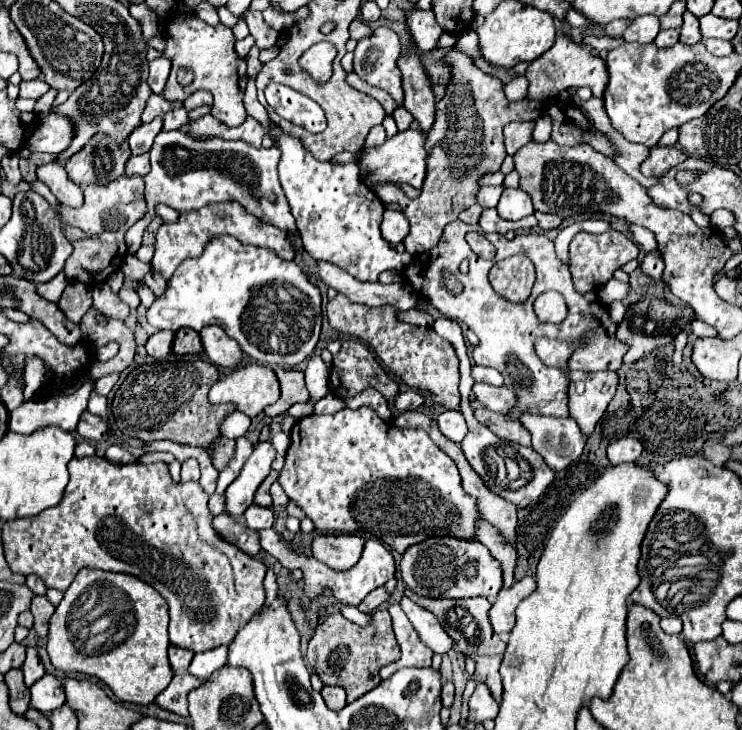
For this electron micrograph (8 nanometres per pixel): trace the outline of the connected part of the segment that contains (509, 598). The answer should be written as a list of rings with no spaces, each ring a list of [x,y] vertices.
[[[524,577],[524,579],[516,581],[510,589],[502,589],[498,593],[498,599],[490,609],[490,623],[492,623],[492,627],[498,635],[504,635],[504,633],[512,631],[514,621],[516,621],[514,611],[516,611],[518,603],[524,597],[528,597],[534,589],[536,589],[534,577]]]

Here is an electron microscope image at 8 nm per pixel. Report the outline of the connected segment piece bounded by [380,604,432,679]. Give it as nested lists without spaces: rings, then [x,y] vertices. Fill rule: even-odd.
[[[399,604],[389,606],[388,611],[392,618],[393,631],[402,649],[402,657],[396,663],[382,667],[380,677],[386,679],[402,667],[430,667],[432,663],[432,649],[428,649],[416,635],[414,627]]]

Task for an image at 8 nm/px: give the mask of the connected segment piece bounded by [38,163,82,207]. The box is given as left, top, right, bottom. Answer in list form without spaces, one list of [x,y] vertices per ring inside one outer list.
[[[46,163],[38,167],[38,179],[48,185],[48,189],[56,195],[56,199],[66,207],[80,207],[82,189],[72,183],[60,163]]]

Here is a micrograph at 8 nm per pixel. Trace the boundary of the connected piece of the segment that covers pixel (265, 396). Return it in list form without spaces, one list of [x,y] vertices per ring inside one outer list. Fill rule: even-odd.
[[[250,363],[214,383],[208,397],[212,403],[236,403],[238,411],[256,417],[268,405],[276,403],[280,385],[270,367]]]

